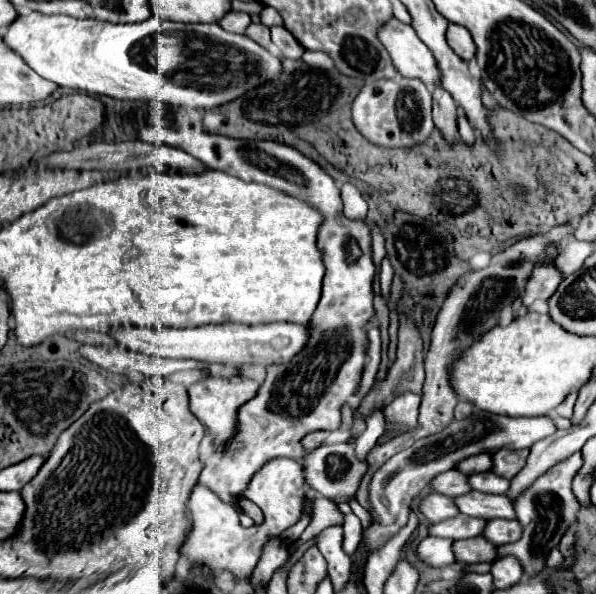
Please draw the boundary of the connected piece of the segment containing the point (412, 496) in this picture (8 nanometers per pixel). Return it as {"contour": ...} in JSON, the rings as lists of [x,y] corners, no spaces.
{"contour":[[[475,410],[469,418],[461,422],[451,422],[443,432],[417,440],[411,448],[405,448],[397,456],[393,456],[383,468],[379,468],[371,480],[371,506],[375,518],[371,526],[363,532],[367,552],[383,546],[395,532],[399,532],[407,524],[411,504],[421,496],[425,488],[429,488],[431,480],[447,470],[453,470],[461,460],[481,454],[481,452],[497,452],[499,448],[521,450],[531,448],[537,440],[553,434],[557,428],[549,416],[539,418],[509,418],[497,416],[491,412]]]}

